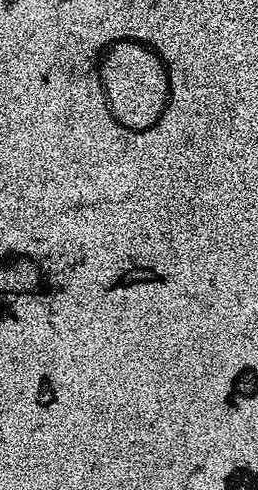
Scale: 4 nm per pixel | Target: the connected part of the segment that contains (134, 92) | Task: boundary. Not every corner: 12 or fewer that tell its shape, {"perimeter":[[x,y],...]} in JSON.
{"perimeter":[[117,40],[99,62],[105,102],[128,130],[163,116],[161,55]]}

